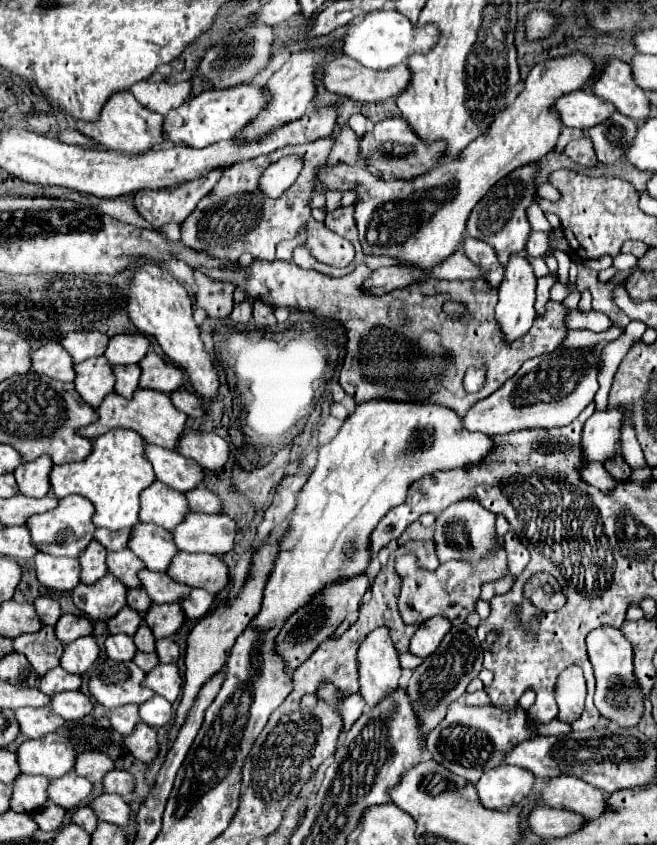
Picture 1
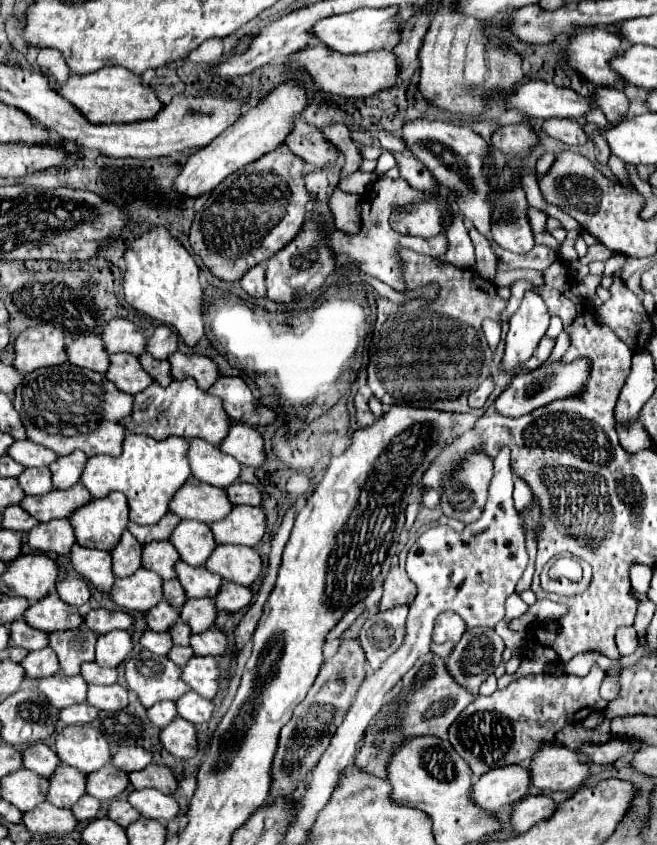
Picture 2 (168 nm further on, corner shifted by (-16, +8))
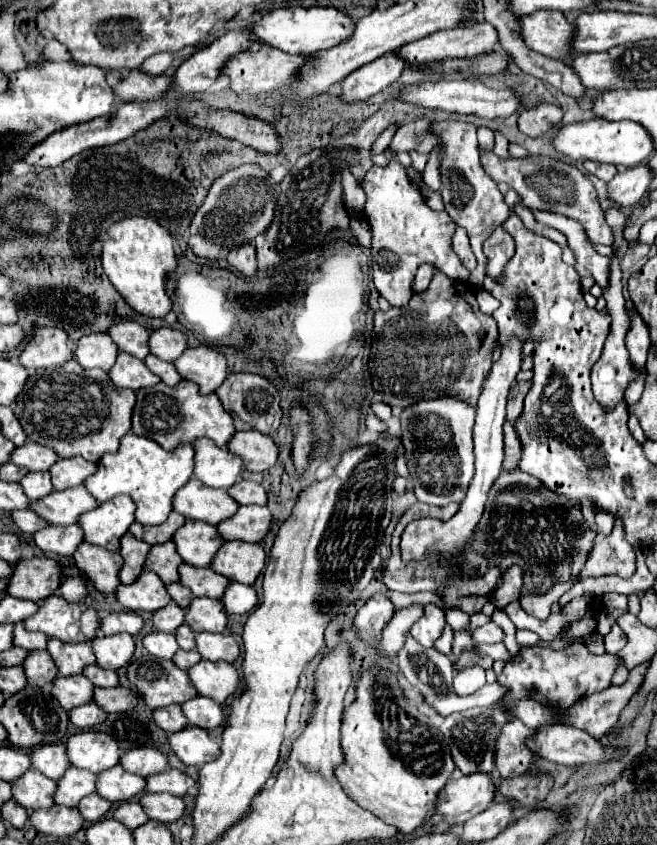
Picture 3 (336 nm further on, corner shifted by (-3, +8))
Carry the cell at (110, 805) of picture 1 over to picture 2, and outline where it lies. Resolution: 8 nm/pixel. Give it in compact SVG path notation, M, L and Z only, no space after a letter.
M140 789L128 795L128 803L146 819L168 823L176 817L180 805L172 795L164 795L156 789Z

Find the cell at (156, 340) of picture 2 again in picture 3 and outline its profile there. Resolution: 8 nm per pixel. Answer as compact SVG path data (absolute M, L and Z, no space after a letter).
M161 327L151 333L149 345L153 355L163 357L165 361L175 361L187 349L187 335L173 327Z

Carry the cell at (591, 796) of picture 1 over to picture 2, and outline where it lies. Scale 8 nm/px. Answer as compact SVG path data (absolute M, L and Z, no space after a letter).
M544 745L536 759L530 763L532 771L532 785L542 789L544 793L556 793L556 791L578 791L580 785L584 785L590 779L590 767L586 763L580 763L576 753L572 753L568 747L562 745Z

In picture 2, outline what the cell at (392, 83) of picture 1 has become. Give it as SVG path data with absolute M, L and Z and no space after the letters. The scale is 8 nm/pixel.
M312 41L308 49L294 53L288 61L288 67L304 67L312 77L318 89L342 95L342 97L372 97L380 91L386 91L400 81L400 63L394 53L366 53L366 55L344 55L328 49L320 41Z

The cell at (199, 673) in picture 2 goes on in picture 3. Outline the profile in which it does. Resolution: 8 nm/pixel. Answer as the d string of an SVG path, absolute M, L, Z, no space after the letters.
M199 661L187 673L201 695L213 697L219 703L225 703L239 691L241 677L227 661Z

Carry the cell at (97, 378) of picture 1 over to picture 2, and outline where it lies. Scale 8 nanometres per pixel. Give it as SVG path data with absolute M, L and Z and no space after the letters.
M130 353L110 355L110 367L104 377L128 395L136 395L152 383L152 377L148 377L148 373L144 373L142 365L138 363L138 357Z

